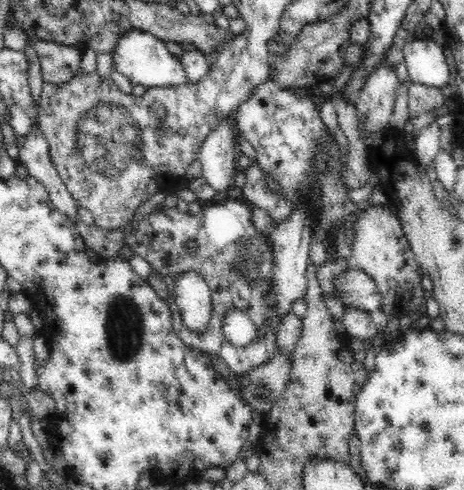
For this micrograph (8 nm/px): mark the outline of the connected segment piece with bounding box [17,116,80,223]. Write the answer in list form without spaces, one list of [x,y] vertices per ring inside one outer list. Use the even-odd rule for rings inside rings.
[[[37,116],[34,120],[34,128],[30,130],[30,134],[24,136],[17,162],[24,164],[29,174],[36,177],[48,189],[52,202],[62,214],[65,214],[73,223],[79,222],[79,204],[74,201],[74,197],[70,197],[64,181],[59,177],[51,161],[49,144],[41,133]]]

